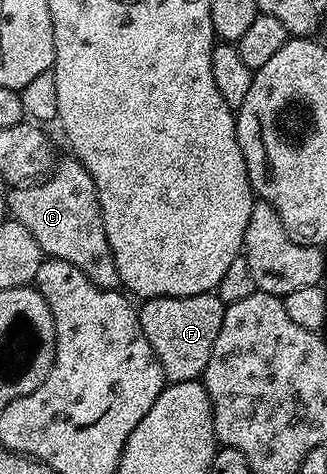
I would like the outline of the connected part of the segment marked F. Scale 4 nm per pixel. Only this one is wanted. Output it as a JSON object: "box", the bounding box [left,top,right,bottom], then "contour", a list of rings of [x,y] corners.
{"box":[138,292,225,383],"contour":[[[214,292],[198,296],[166,296],[141,301],[138,306],[142,332],[150,340],[150,348],[164,366],[164,376],[169,383],[194,382],[203,375],[210,364],[210,351],[218,331],[222,329],[225,302]]]}

